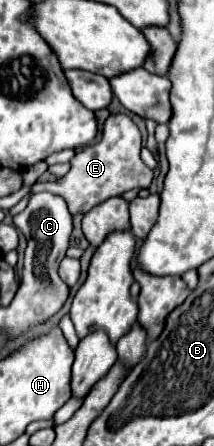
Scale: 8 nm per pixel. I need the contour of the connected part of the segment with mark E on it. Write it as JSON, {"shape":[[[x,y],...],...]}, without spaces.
{"shape":[[[110,115],[102,129],[102,141],[78,151],[70,161],[72,169],[66,173],[66,177],[60,177],[52,183],[36,183],[32,187],[32,193],[50,191],[54,195],[60,195],[68,201],[70,213],[76,215],[76,213],[86,213],[94,205],[110,197],[118,197],[130,189],[150,187],[154,179],[154,171],[148,169],[140,159],[140,141],[142,135],[128,115]]]}

